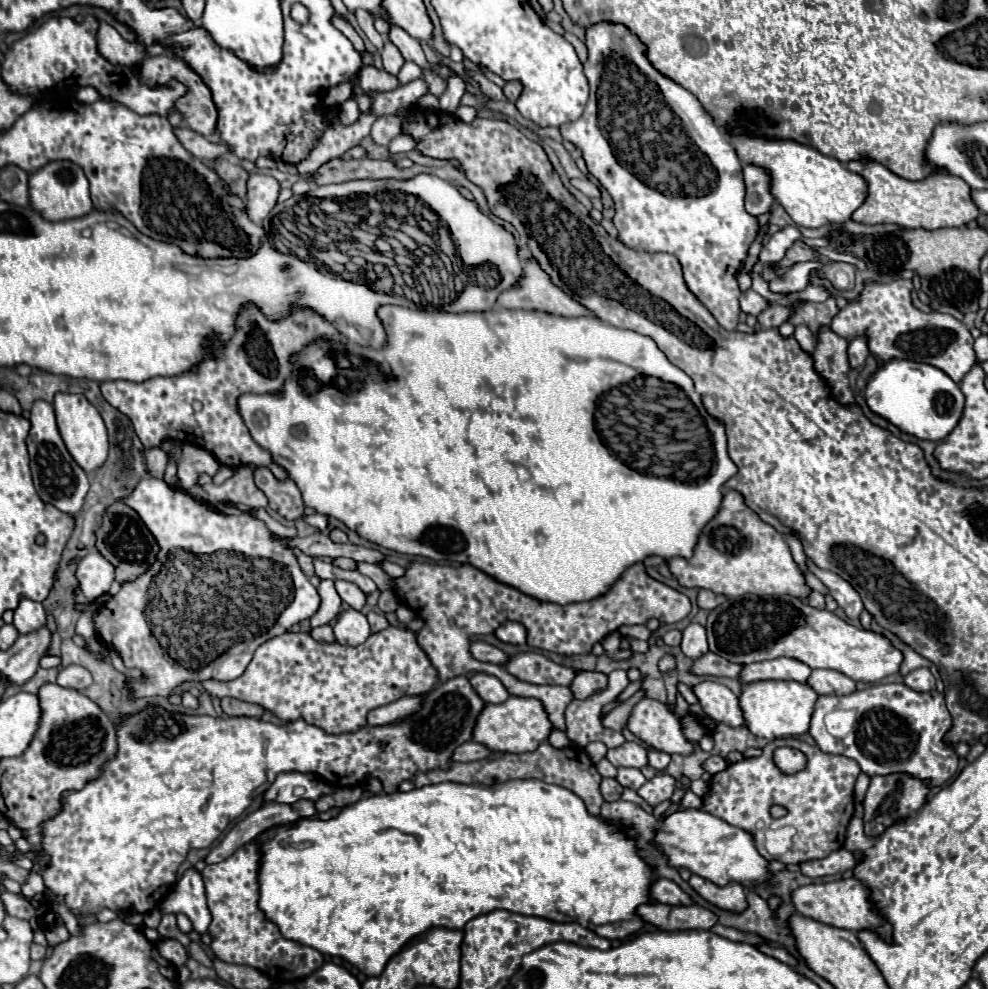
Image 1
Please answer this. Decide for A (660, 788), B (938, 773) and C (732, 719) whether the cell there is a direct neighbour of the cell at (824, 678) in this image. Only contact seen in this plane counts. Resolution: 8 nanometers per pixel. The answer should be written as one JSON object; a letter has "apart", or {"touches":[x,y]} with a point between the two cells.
{"A":"apart","B":{"touches":[837,694]},"C":"apart"}

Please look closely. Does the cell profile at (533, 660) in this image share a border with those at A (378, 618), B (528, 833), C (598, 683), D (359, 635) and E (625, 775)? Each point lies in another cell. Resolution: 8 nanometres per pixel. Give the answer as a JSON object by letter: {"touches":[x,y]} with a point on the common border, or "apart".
{"A":"apart","B":"apart","C":{"touches":[573,678]},"D":"apart","E":"apart"}

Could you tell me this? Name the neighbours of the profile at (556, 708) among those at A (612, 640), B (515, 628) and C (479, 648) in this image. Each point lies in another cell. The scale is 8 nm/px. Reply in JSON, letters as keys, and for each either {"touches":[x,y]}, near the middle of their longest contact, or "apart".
{"A":{"touches":[608,633]},"B":{"touches":[512,620]},"C":{"touches":[481,661]}}

